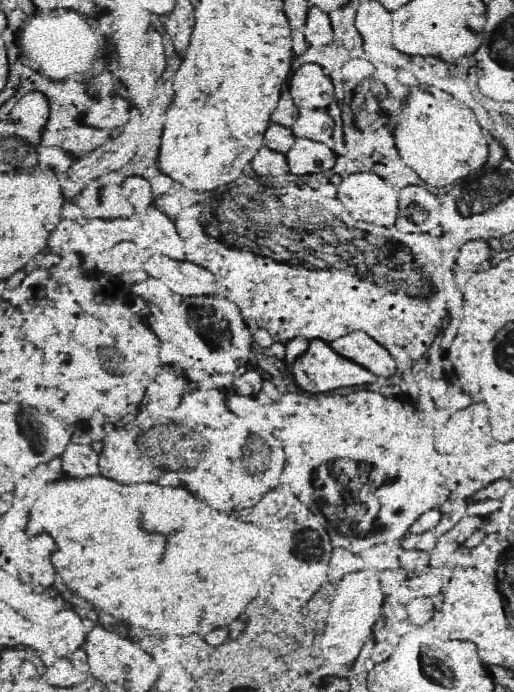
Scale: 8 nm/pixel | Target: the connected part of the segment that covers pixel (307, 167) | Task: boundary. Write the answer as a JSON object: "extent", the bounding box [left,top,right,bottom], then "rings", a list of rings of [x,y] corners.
{"extent":[285,139,335,175],"rings":[[[297,139],[285,157],[293,175],[311,175],[327,171],[335,163],[335,153],[325,143],[307,139]]]}

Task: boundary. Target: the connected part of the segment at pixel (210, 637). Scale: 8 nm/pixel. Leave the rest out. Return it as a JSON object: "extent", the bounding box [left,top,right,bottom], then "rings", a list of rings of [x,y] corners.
{"extent":[205,627,229,647],"rings":[[[219,627],[219,629],[215,629],[215,631],[211,631],[211,633],[205,635],[205,641],[209,645],[213,645],[213,647],[225,643],[227,639],[229,639],[229,627]]]}

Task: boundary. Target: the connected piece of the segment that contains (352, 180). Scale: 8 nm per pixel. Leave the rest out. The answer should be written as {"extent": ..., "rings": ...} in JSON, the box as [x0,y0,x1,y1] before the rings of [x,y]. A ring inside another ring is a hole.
{"extent":[337,173,399,227],"rings":[[[353,173],[337,187],[337,197],[353,219],[391,227],[397,221],[399,195],[385,179],[375,173]]]}

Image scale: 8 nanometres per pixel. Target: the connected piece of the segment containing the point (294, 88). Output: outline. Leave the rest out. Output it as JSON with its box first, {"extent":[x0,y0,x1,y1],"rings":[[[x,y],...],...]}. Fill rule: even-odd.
{"extent":[287,63,333,109],"rings":[[[305,63],[287,81],[287,89],[297,109],[323,109],[333,97],[333,85],[319,65]]]}

